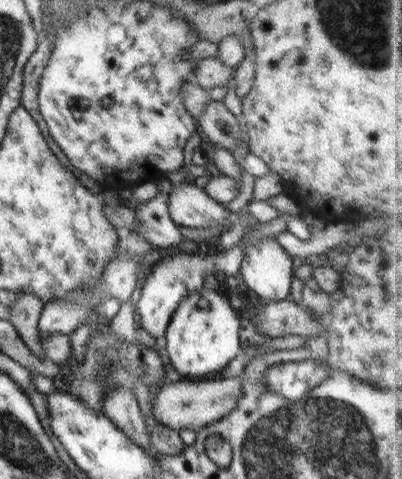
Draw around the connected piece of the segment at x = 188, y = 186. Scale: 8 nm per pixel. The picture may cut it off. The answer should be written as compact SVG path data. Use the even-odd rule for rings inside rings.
M194 182L183 183L170 194L168 211L176 226L210 228L216 234L222 234L222 226L223 233L229 229L230 211Z

